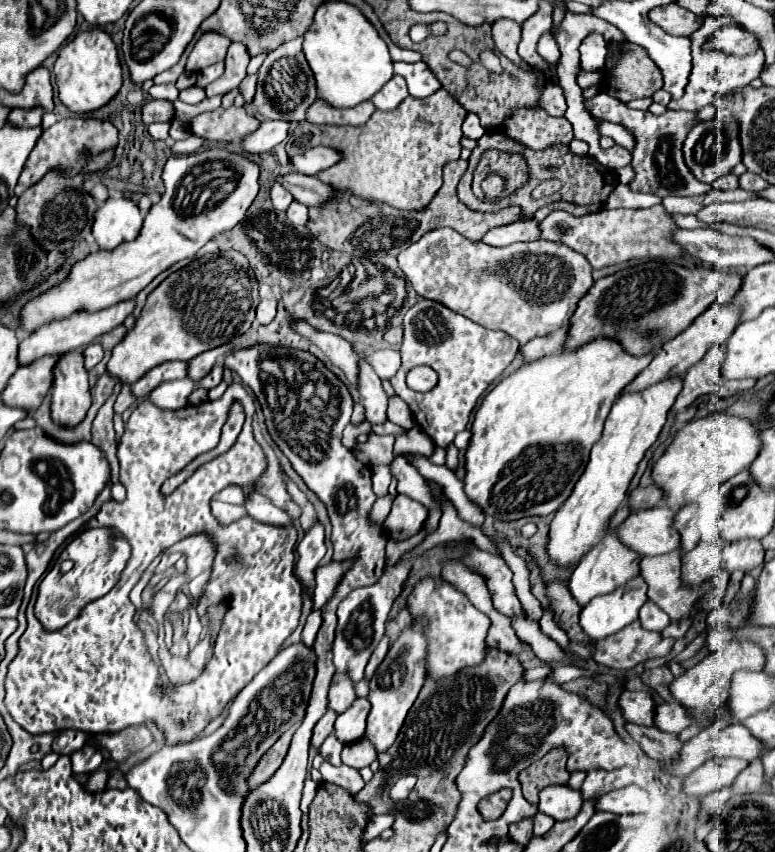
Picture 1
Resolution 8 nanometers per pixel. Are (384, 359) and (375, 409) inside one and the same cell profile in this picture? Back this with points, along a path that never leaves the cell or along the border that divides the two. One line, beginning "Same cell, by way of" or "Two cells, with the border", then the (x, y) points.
Two cells, with the border (362, 354), (365, 360), (372, 366), (372, 368), (374, 368), (376, 374), (383, 380)

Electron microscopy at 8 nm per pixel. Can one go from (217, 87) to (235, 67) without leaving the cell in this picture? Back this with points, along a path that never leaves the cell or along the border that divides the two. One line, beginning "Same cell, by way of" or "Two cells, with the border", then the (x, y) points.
Same cell, by way of (229, 78)

